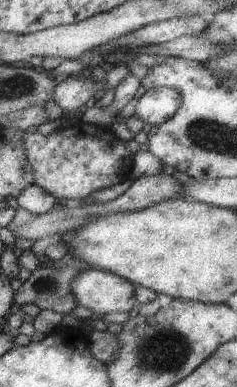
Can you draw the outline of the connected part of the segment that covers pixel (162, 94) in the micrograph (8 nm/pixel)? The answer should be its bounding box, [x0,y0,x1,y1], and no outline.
[135,88,180,125]

